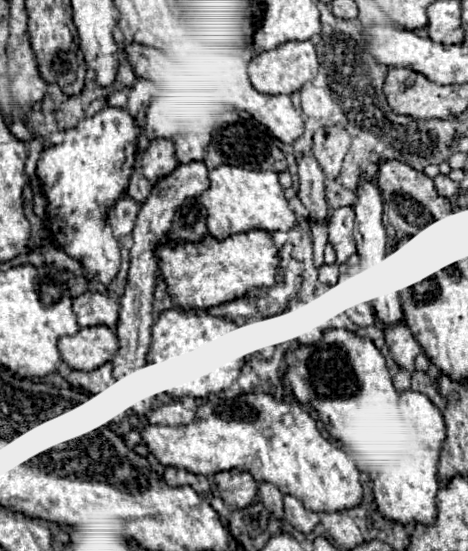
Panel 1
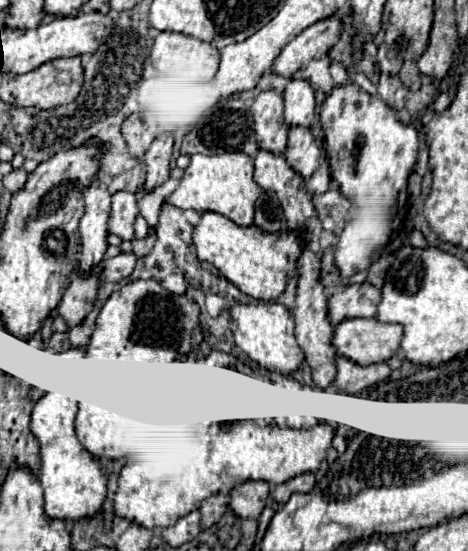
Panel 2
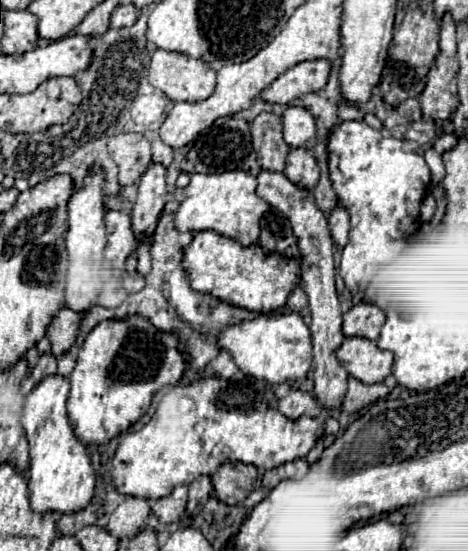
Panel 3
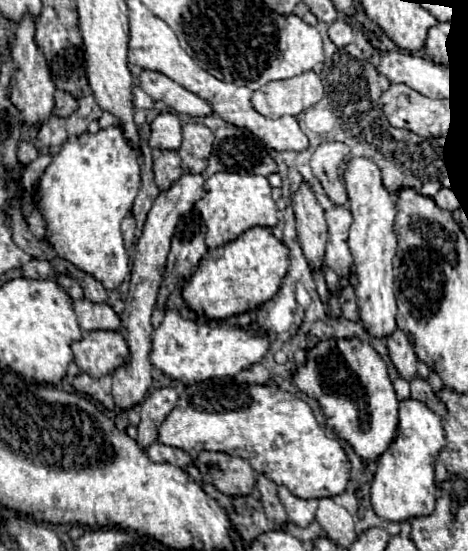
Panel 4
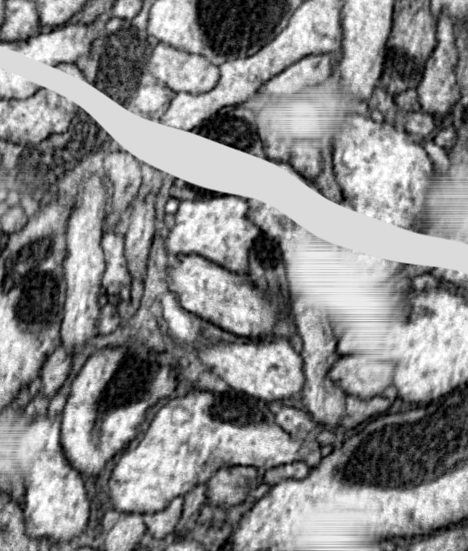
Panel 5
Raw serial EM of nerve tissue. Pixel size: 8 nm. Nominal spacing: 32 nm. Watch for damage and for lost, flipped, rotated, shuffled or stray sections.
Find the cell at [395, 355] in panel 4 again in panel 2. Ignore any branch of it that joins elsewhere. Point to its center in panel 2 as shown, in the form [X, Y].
[79, 297]

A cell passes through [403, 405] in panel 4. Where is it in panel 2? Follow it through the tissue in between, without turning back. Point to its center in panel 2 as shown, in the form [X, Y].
[72, 481]

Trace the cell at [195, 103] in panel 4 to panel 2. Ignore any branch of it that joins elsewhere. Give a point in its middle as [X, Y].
[314, 42]

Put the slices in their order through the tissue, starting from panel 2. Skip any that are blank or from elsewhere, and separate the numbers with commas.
2, 1, 3, 5, 4

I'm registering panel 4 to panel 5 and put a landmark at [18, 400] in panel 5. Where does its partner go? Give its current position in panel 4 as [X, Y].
[437, 378]

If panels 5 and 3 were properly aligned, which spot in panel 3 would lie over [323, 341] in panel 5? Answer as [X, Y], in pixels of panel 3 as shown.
[330, 316]

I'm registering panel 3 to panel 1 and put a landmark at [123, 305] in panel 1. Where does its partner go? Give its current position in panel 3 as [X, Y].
[338, 313]

